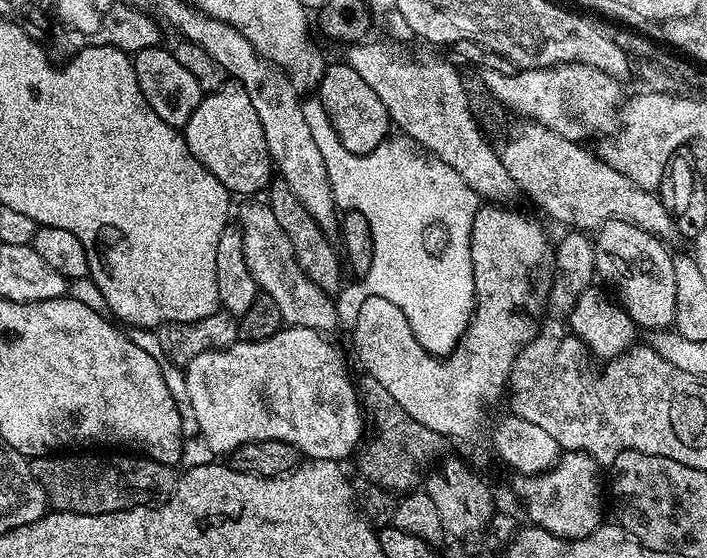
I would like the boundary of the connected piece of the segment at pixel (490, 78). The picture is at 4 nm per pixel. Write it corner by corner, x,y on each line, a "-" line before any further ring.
557,64
555,68
526,68
516,70
512,74
500,74
495,70
486,69
479,73
480,81
494,94
494,98
505,109
508,108
518,115
524,116
525,121
541,124
554,132
568,134
572,131
572,108
584,120
600,124
607,130
612,130
618,124
618,109
622,104
622,95
620,96
621,81
615,76
606,74
602,70
594,70
594,66
585,64

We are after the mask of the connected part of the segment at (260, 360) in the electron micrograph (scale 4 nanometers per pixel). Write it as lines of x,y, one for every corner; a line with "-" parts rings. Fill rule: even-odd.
285,326
280,329
278,334
274,334
265,340
237,342
229,346
229,348
220,348
216,352
198,354
198,358
190,361
186,365
186,386
190,394
190,402
194,406
194,411
198,418
200,435
206,438
206,442
210,442
210,450
212,453
220,454
220,452
224,452
224,454
230,454
234,449
243,444
255,444
257,440
277,440
278,442
292,444
305,457
311,458
312,460
344,462
344,459
352,451
355,453
358,445
365,439
364,424
366,425
366,416
362,411
362,405
358,399
357,385
353,381
352,384
348,381
348,368
344,365
344,356
334,345
328,344
328,339
329,337
327,335
317,332
314,328
293,328
291,326

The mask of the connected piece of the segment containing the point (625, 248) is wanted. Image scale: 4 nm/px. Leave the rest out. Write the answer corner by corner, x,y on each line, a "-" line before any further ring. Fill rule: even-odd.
620,220
601,225
595,233
594,243
599,279
608,280
607,287
629,318
641,329
671,329
676,323
674,266
673,253
664,249
665,243
637,225

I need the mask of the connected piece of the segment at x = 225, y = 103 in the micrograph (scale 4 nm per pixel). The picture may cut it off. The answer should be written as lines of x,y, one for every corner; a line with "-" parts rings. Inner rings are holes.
225,86
218,92
207,93
201,99
198,110
190,114
190,122
186,122
182,135
190,154
194,154
194,158
198,158
198,162
202,162
202,166
210,170
210,174
214,174
214,178
218,178
218,182
222,182
229,193
252,198
255,192
263,193
272,183
274,165
268,153
266,138
262,134
262,122
258,122
258,114
254,114
254,106
250,106
250,94
246,94
244,88

